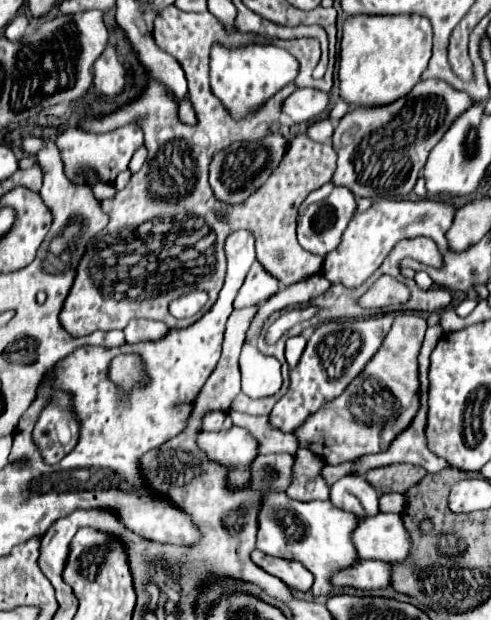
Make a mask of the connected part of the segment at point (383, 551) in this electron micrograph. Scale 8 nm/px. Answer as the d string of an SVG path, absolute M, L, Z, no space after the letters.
M379 513L361 519L353 533L353 541L361 559L379 559L387 563L401 563L409 557L411 537L395 513Z

